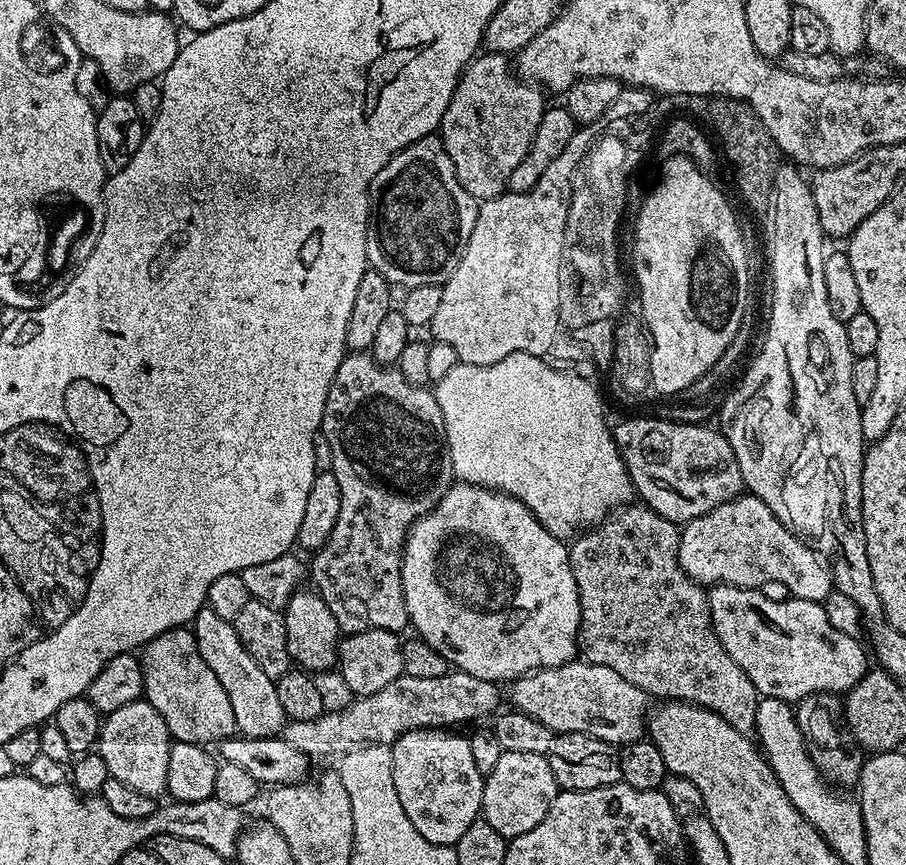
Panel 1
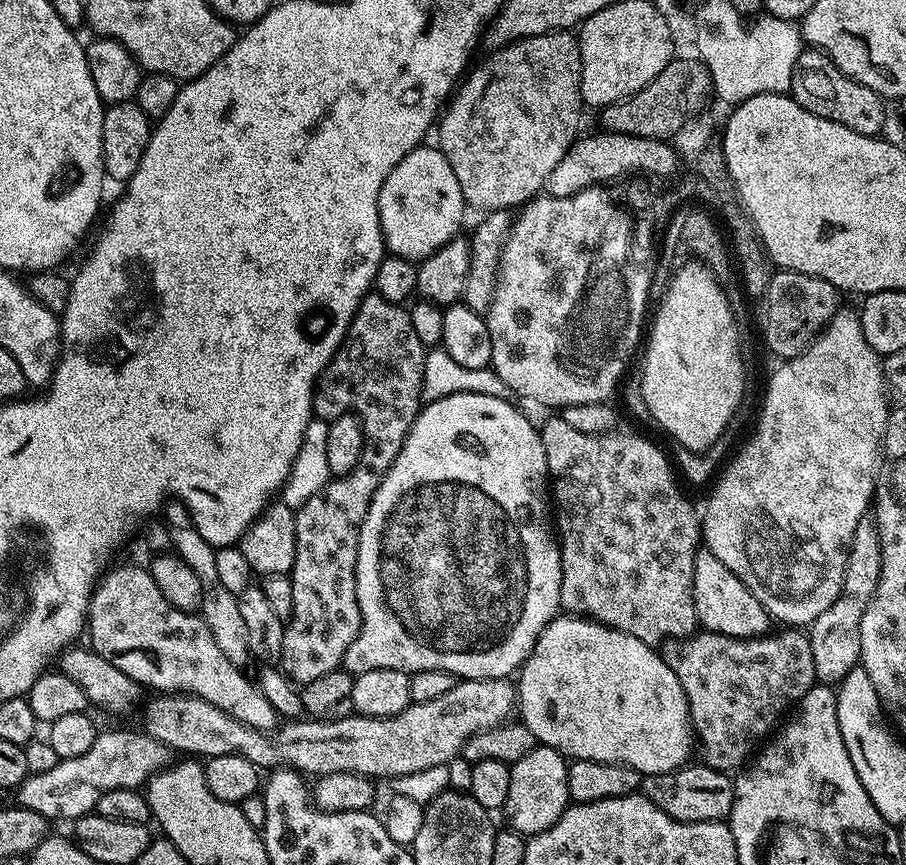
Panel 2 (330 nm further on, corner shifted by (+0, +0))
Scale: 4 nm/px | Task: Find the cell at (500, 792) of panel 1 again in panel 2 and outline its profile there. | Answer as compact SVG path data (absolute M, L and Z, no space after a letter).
M538 746L526 754L526 758L518 758L518 762L510 767L510 794L506 794L506 802L502 815L508 819L507 827L519 832L525 838L531 838L540 832L550 830L558 818L568 808L568 765L569 761L553 748Z

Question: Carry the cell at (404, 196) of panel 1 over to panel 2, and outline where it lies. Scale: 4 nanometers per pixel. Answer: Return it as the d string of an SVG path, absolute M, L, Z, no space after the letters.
M428 147L414 149L390 170L376 203L385 249L393 256L413 262L424 260L446 242L457 239L466 213L464 195L450 162L446 162L439 147Z

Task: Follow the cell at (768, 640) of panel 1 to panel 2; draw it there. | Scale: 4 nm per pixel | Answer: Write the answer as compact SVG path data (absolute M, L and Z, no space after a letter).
M707 550L697 552L694 558L694 610L697 621L707 631L739 640L755 640L757 636L767 636L771 629L768 627L774 624L762 602L758 602L748 587Z

